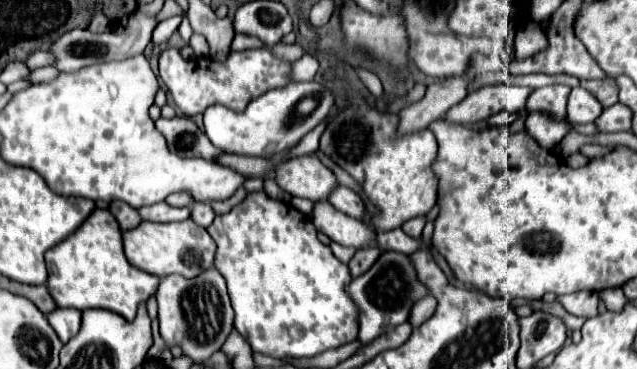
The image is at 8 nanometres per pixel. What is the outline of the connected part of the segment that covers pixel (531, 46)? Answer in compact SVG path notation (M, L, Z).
M527 22L523 28L519 28L517 40L515 40L515 56L517 58L533 56L545 48L547 48L547 38L545 38L543 30L539 28L539 24Z

